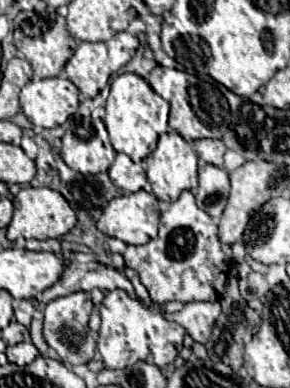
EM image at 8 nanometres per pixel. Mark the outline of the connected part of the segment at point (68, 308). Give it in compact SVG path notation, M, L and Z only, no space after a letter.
M85 291L71 293L69 297L57 297L45 305L45 327L43 327L45 341L51 349L59 353L63 363L69 367L85 365L87 361L93 359L95 333L91 333L87 327L91 311L93 311L93 301L91 301L91 295Z

